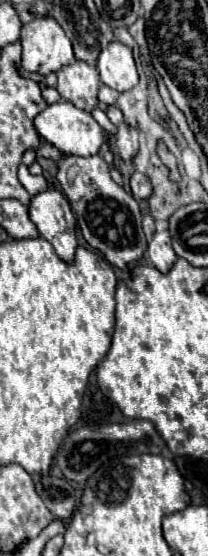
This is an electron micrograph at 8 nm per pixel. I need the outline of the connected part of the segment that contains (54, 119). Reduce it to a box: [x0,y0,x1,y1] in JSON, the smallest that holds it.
[35,101,103,157]

